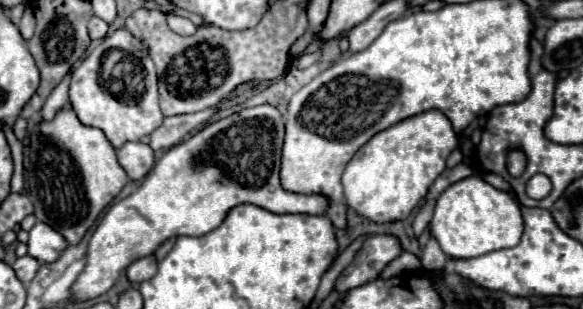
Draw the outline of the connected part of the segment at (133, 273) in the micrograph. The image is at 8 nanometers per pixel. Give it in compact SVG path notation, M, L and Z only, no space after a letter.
M146 255L134 263L128 265L126 269L126 275L132 283L142 283L146 279L150 279L152 275L156 275L156 267L158 267L158 261L154 255Z

